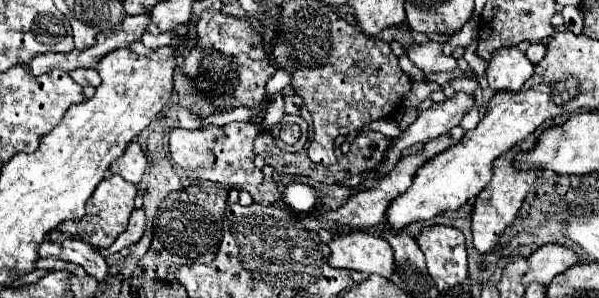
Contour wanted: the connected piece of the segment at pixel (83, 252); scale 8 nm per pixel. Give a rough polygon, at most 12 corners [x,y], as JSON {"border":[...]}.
{"border":[[81,240],[49,242],[39,256],[61,258],[85,268],[99,282],[109,266],[97,248]]}

